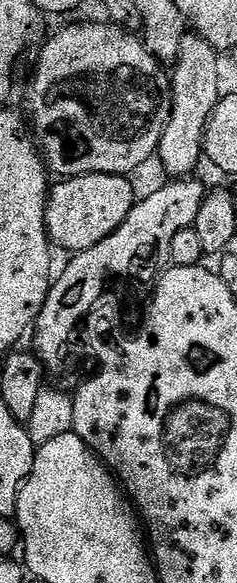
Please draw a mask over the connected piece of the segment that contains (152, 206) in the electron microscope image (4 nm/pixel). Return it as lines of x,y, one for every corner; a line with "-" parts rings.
170,179
159,184
155,193
135,200
132,211
124,223
108,239
88,247
88,251
73,254
62,274
53,278
50,294
32,326
33,352
37,353
45,376
55,377
57,388
63,391
77,390
80,381
70,374
70,340
78,324
94,313
94,304
107,292
106,284
113,277
134,276
138,281
157,282
171,264
172,238
193,226
196,215
200,215
200,203
204,203
208,192
195,179

